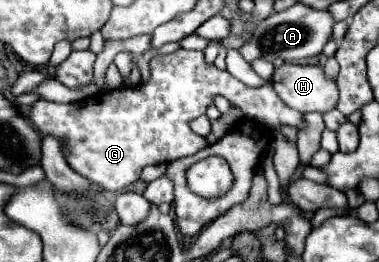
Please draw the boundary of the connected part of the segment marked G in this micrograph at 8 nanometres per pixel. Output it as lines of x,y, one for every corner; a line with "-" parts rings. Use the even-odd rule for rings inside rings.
184,49
154,57
150,61
150,79
138,87
98,91
78,103
52,103
42,99
32,105
30,123
42,135
64,139
66,159
76,173
104,191
120,191
138,181
146,165
170,163
205,148
206,139
190,129
190,121
204,115
216,95
226,97
246,119
266,119
270,127
277,130
280,125
296,125
296,117
288,113
288,106
276,95
272,85
248,87
228,71
206,63
202,51

